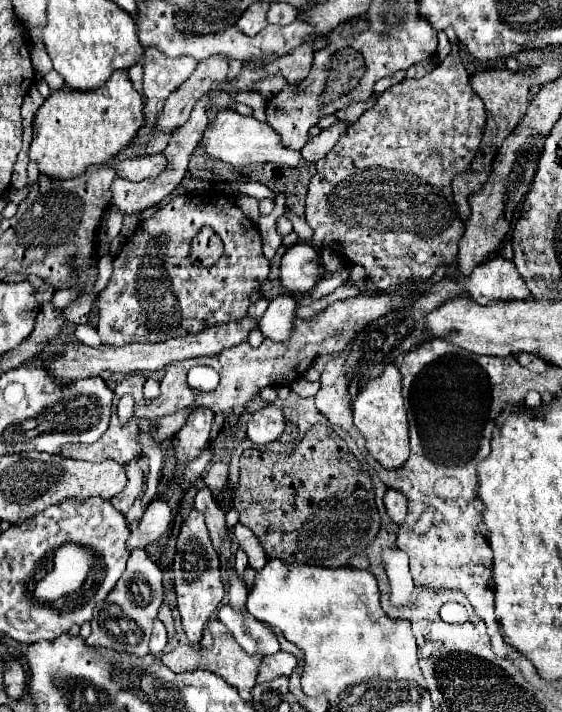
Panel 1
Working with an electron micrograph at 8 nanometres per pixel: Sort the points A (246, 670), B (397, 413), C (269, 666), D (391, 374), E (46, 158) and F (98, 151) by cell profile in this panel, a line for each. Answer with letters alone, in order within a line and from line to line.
A
B D
C
E F

